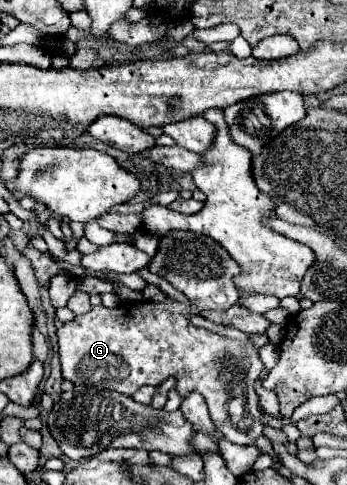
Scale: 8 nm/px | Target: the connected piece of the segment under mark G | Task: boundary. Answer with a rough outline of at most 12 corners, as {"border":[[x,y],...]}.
{"border":[[174,300],[58,330],[62,376],[132,396],[176,378],[230,442],[262,436],[258,348]]}

